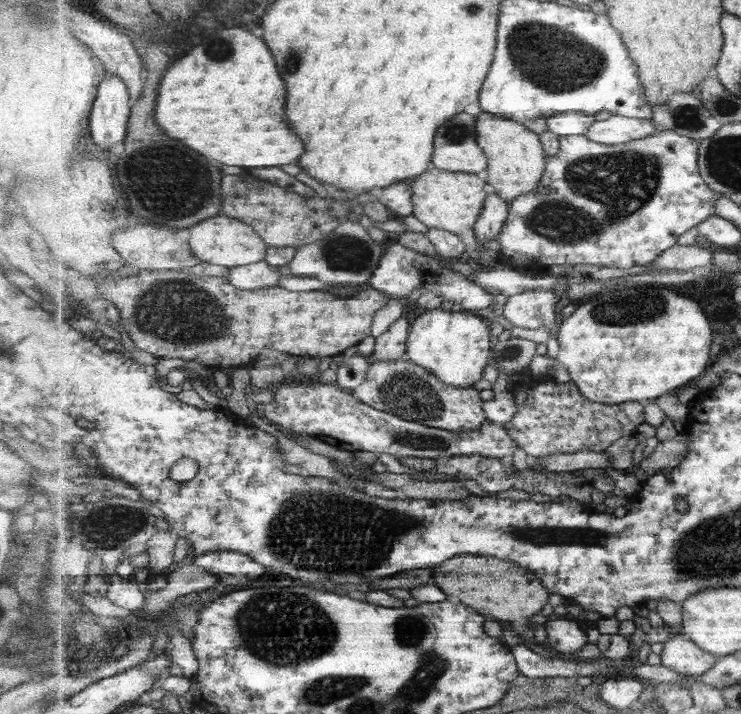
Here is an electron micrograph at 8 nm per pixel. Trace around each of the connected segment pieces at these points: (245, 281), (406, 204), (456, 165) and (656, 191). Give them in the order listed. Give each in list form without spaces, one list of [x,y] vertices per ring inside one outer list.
[[[266,260],[250,265],[239,265],[232,268],[226,275],[228,280],[240,290],[261,290],[277,287],[279,282],[277,268]]]
[[[400,182],[385,188],[376,188],[371,192],[379,202],[382,202],[397,217],[414,214],[413,188],[411,182]]]
[[[477,115],[453,116],[437,130],[433,167],[447,172],[481,174],[489,166],[488,156],[477,142]]]
[[[667,129],[644,139],[632,140],[620,145],[607,146],[595,142],[585,135],[559,136],[559,151],[557,155],[548,155],[548,163],[545,175],[541,179],[538,190],[529,195],[521,195],[511,201],[510,215],[503,227],[503,232],[497,237],[500,244],[499,253],[504,266],[513,269],[525,268],[529,273],[546,271],[553,264],[593,264],[595,266],[606,266],[609,268],[633,268],[633,266],[647,266],[661,257],[663,252],[673,248],[679,242],[679,236],[689,232],[691,228],[704,223],[710,216],[717,214],[717,199],[721,199],[722,192],[713,190],[700,173],[699,143],[700,140],[686,137],[681,133]]]

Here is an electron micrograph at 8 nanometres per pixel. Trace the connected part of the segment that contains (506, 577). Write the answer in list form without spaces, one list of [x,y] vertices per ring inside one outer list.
[[[457,556],[433,569],[441,590],[451,596],[457,596],[463,604],[469,604],[477,612],[495,621],[512,622],[517,618],[535,616],[541,614],[541,610],[549,604],[551,594],[537,578],[537,574],[509,560],[499,560],[491,556]]]

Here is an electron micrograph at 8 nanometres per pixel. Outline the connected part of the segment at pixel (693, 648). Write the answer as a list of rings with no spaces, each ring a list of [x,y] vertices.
[[[682,632],[663,644],[662,664],[686,676],[703,676],[717,664],[718,656],[697,646]]]

